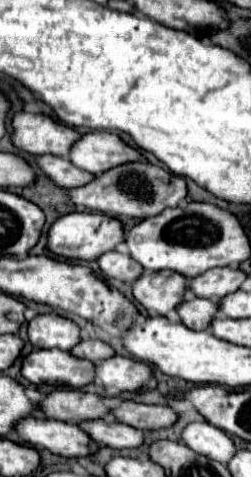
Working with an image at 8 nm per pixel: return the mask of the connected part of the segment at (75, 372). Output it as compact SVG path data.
M33 350L23 358L21 374L33 384L63 384L81 388L93 382L93 364L63 350Z

